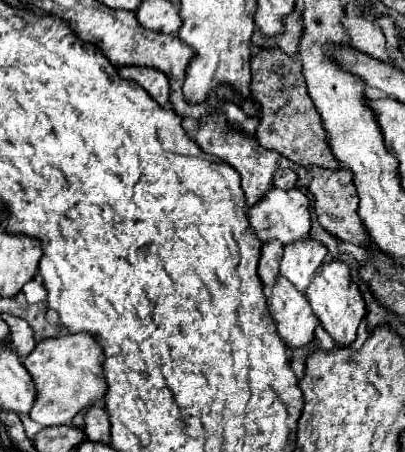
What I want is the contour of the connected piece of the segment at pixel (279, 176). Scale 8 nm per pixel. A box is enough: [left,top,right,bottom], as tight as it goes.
[274,169,298,189]

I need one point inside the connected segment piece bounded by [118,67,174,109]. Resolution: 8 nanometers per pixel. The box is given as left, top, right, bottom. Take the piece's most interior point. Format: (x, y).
(153, 80)

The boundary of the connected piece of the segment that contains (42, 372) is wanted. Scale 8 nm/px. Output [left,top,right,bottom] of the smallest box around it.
[24,333,106,427]

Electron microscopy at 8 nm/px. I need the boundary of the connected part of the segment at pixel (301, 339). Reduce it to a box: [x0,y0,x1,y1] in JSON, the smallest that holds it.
[268,277,320,347]

